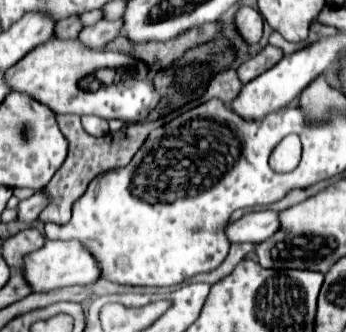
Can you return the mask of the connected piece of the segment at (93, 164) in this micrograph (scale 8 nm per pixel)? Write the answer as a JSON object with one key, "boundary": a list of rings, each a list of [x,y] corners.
{"boundary":[[[56,115],[58,127],[64,133],[64,137],[68,139],[68,157],[64,161],[64,165],[58,169],[58,173],[50,179],[50,183],[44,187],[44,193],[48,195],[50,203],[44,207],[44,211],[40,213],[38,221],[52,221],[56,225],[64,225],[70,221],[70,209],[72,203],[84,195],[88,183],[106,173],[108,169],[116,169],[122,165],[128,165],[130,159],[134,157],[134,153],[142,147],[142,143],[146,141],[146,137],[150,135],[152,129],[164,125],[164,119],[158,121],[150,121],[150,123],[134,123],[134,125],[124,125],[120,131],[120,143],[114,143],[114,137],[104,137],[104,139],[96,139],[92,135],[88,135],[82,125],[80,125],[80,117],[78,115]]]}

